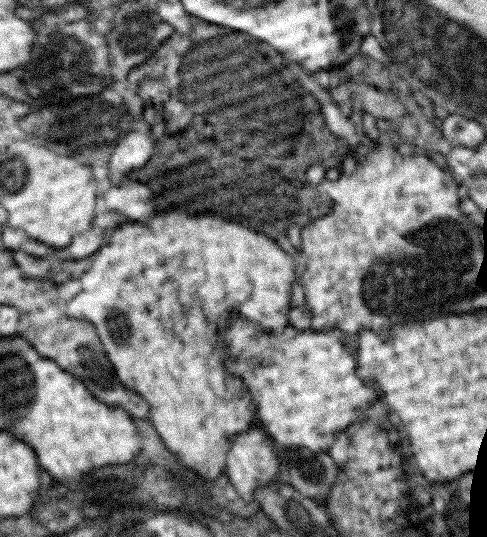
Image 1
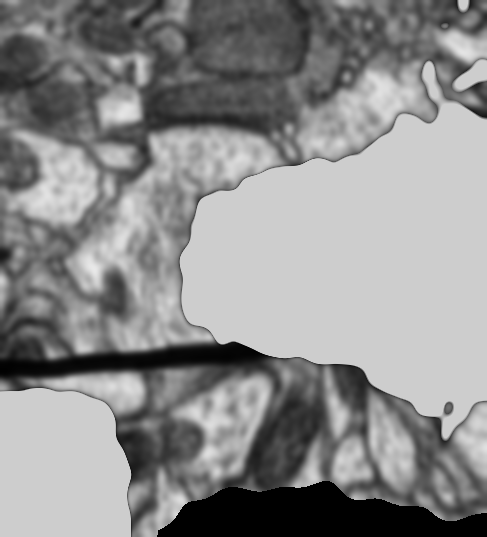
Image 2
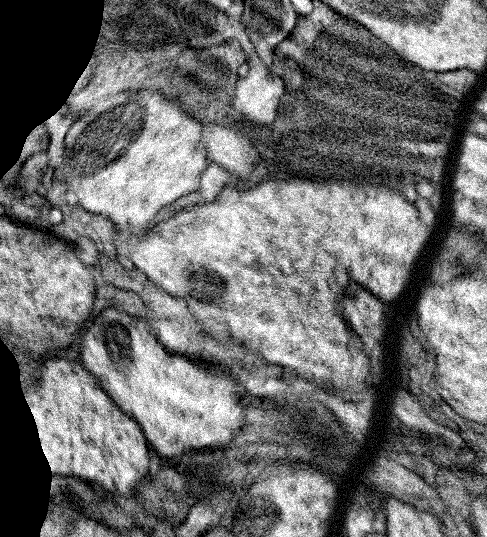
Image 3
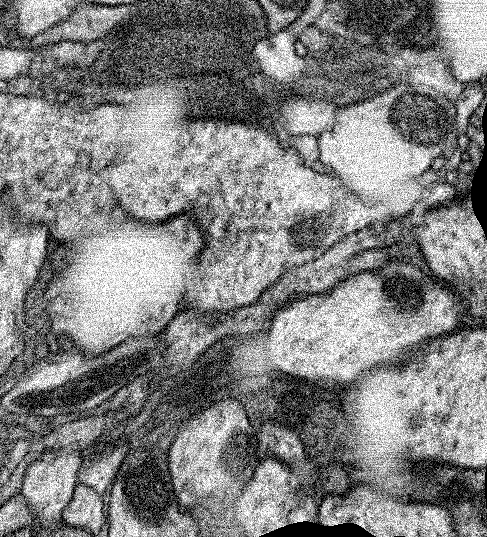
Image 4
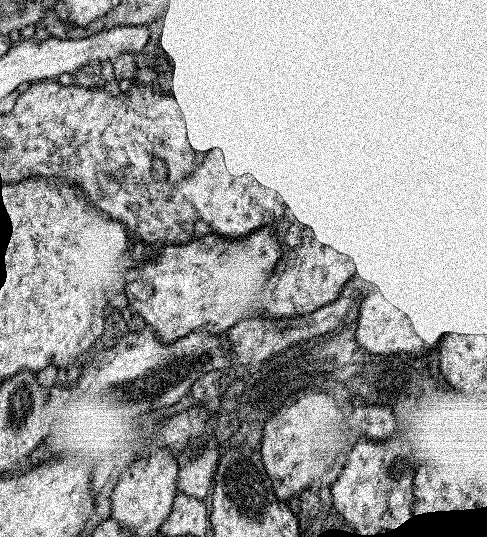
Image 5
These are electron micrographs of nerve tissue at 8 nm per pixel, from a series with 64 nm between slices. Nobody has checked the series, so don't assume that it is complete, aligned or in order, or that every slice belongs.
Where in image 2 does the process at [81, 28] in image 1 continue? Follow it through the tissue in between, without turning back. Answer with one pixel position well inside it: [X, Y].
[22, 53]

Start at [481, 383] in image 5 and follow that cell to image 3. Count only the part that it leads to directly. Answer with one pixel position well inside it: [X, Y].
[75, 425]

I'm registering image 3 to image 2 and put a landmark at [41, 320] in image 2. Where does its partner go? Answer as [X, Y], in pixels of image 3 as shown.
[124, 310]

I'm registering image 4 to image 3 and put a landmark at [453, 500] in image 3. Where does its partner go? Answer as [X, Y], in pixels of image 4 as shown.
[16, 451]

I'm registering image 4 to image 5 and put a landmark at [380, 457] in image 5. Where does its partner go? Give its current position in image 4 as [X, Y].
[286, 477]

